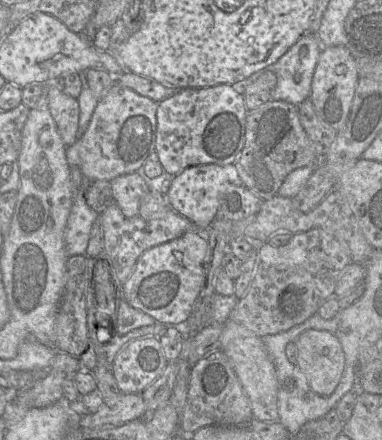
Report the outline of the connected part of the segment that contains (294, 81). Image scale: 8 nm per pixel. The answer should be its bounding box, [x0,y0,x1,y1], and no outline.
[265,33,322,106]

